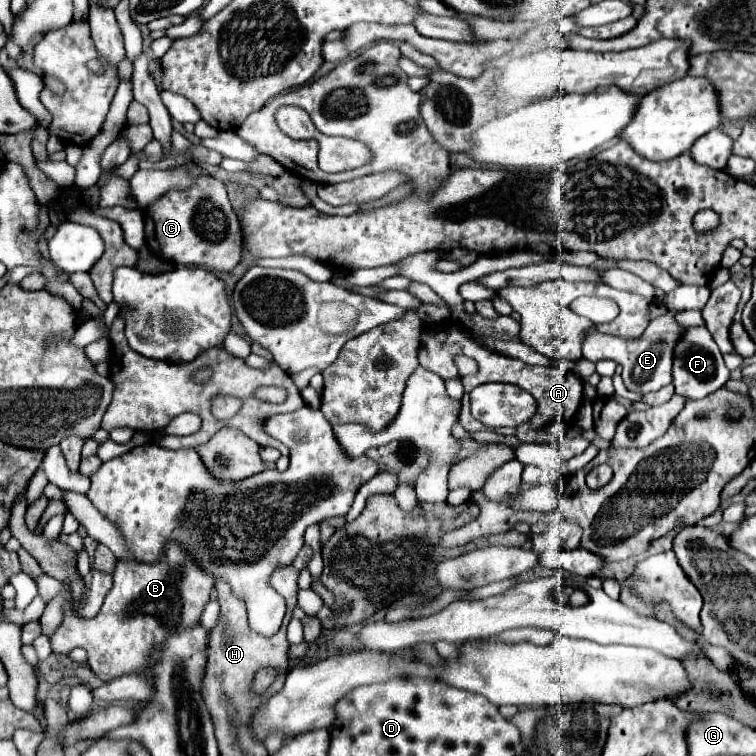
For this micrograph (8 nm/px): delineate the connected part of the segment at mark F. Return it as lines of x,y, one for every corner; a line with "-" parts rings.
700,325
700,327
686,327
682,337
676,341
674,347
674,359
672,359
672,385
674,391
682,397
690,399
702,399
710,395
712,391
720,389
726,381
730,379
730,371
724,365
722,353
718,345
714,345
710,331

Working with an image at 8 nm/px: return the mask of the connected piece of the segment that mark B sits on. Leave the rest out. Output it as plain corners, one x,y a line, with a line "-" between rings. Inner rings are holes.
168,545
164,557
154,565
118,561
114,567
114,587
106,595
98,615
92,619
82,619
74,613
72,599
58,579
40,575
34,581
44,603
62,593
66,595
62,625
50,637
52,651
68,653
74,647
86,649
88,665
102,681
148,669
152,665
152,653
160,649
168,637
200,623
202,609
206,607
206,601
210,601
210,591
214,587
214,579
202,573
178,545

